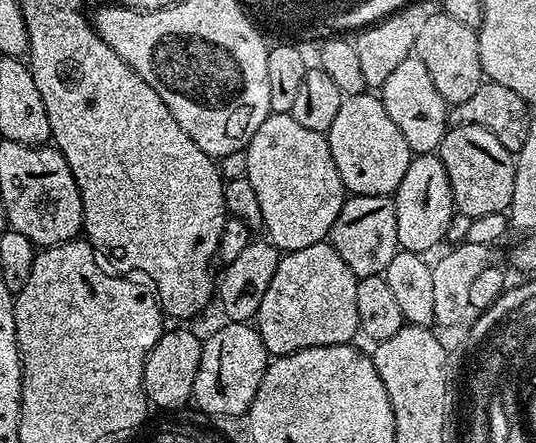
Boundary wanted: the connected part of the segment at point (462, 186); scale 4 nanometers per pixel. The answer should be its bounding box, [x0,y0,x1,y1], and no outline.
[438,125,516,217]

